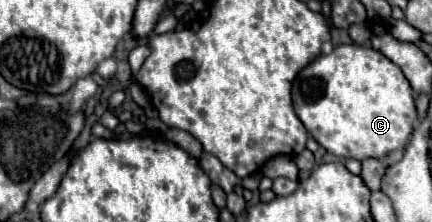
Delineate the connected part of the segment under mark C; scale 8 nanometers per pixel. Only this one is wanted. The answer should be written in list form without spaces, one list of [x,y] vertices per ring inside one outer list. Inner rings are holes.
[[[344,44],[334,48],[330,54],[320,54],[304,70],[300,70],[292,86],[292,106],[320,146],[324,146],[334,156],[356,160],[384,158],[392,150],[404,150],[416,124],[412,88],[402,70],[382,52],[358,44]]]

